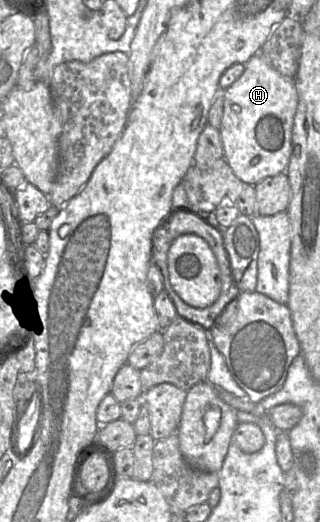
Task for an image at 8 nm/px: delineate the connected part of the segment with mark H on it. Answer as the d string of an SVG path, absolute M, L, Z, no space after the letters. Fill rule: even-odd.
M261 54L252 56L245 70L227 90L223 91L224 115L220 127L224 158L234 174L245 184L256 185L269 176L285 173L291 155L294 116L298 106L298 92L293 78L281 75Z

